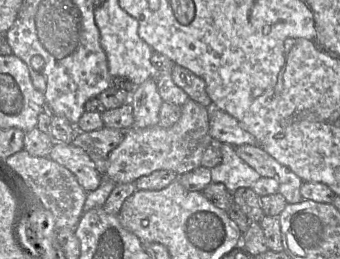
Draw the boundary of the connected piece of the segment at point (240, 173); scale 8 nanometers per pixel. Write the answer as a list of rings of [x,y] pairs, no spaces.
[[[221,145],[222,162],[211,169],[213,183],[223,183],[234,193],[238,188],[251,187],[261,176],[236,153],[236,146]]]

